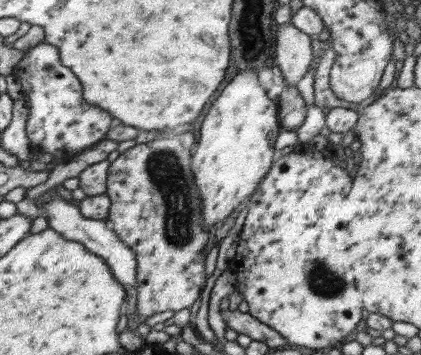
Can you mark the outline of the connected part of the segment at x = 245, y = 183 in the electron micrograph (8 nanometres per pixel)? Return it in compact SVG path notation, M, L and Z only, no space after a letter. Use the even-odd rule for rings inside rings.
M247 69L239 76L235 76L213 102L199 128L199 146L192 155L191 168L201 205L203 205L200 219L206 230L211 230L215 224L222 224L223 220L231 216L247 196L253 195L258 190L258 186L278 155L275 149L275 140L281 131L278 103L277 100L267 97L265 89L259 85L257 74L255 69Z

